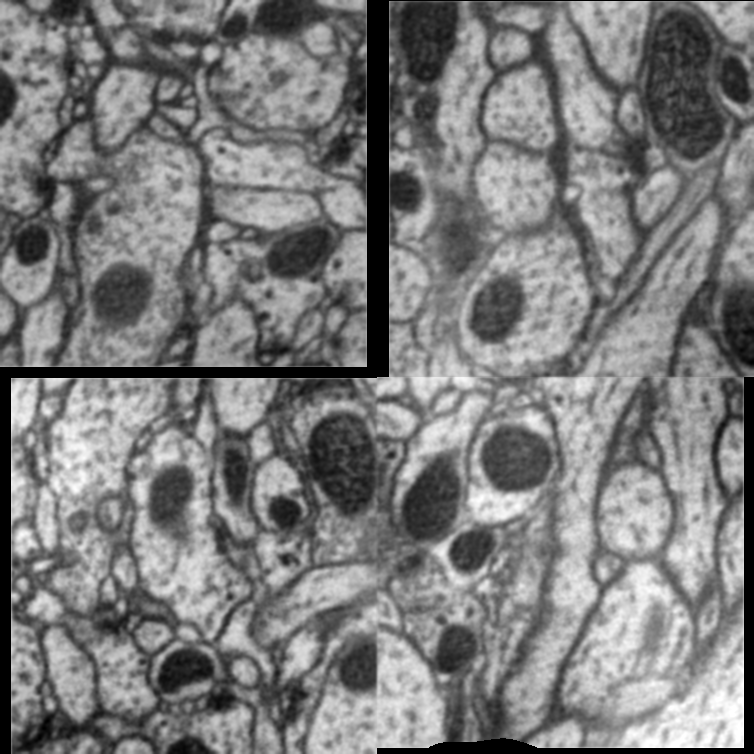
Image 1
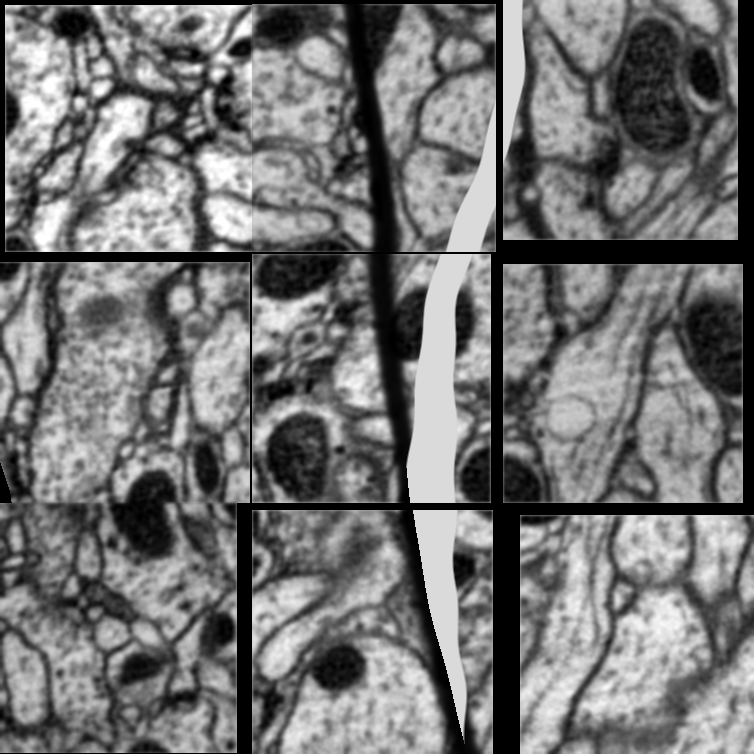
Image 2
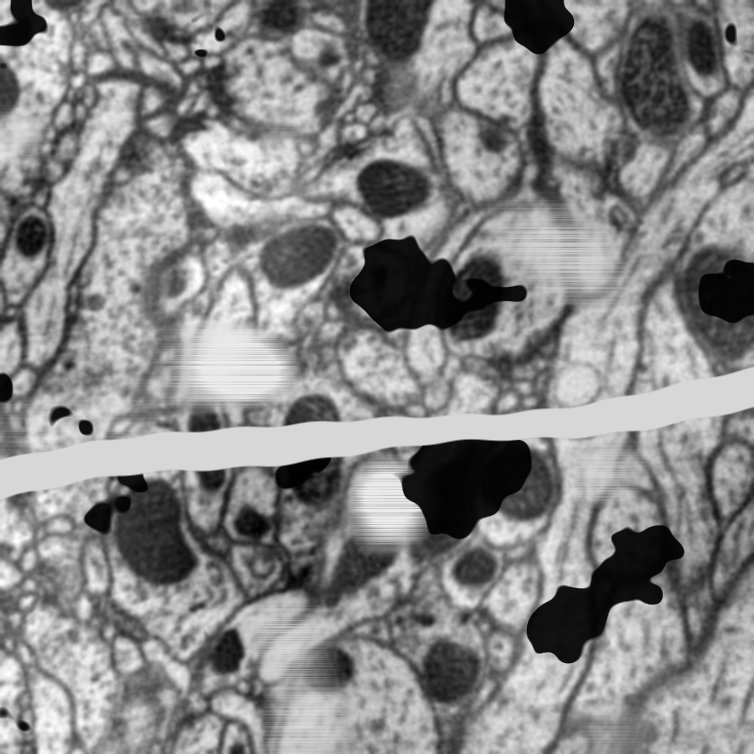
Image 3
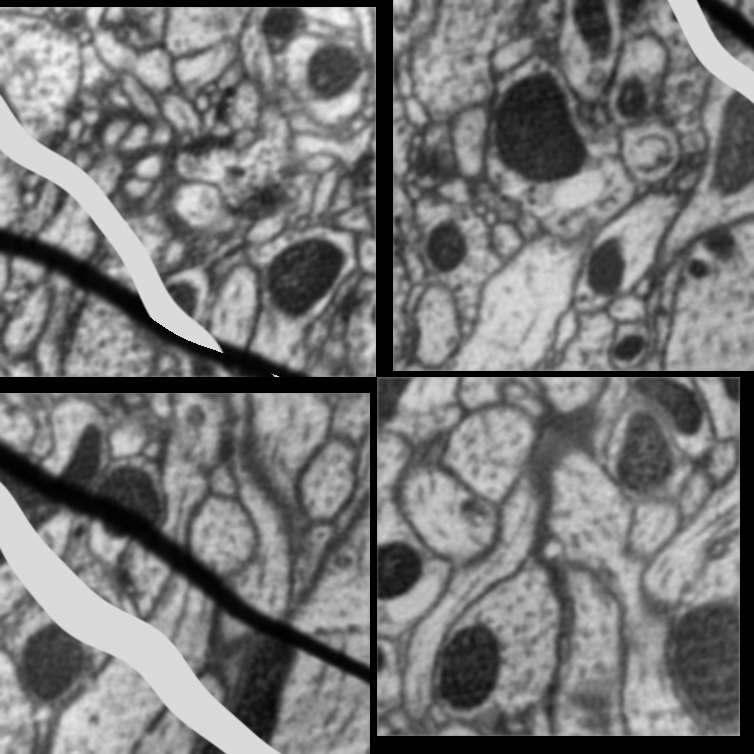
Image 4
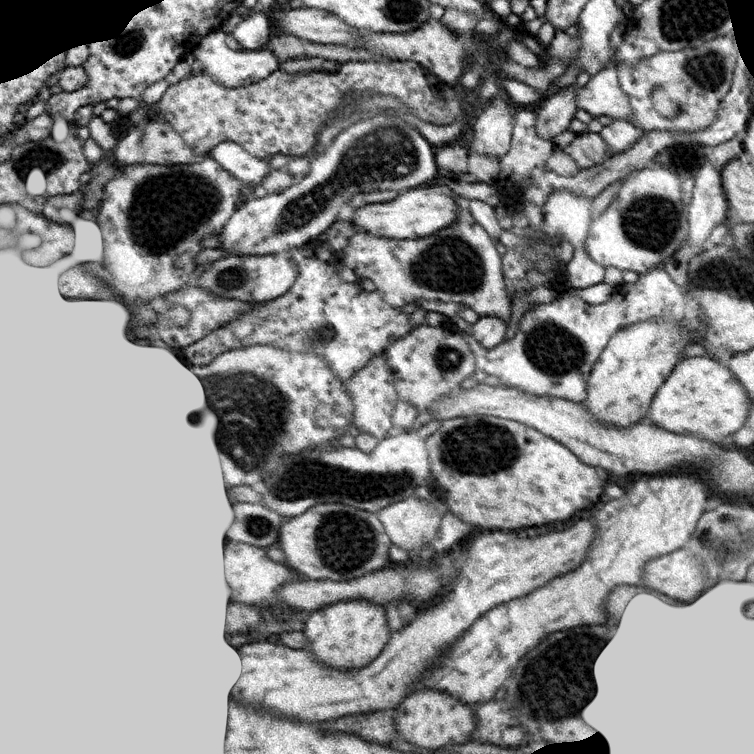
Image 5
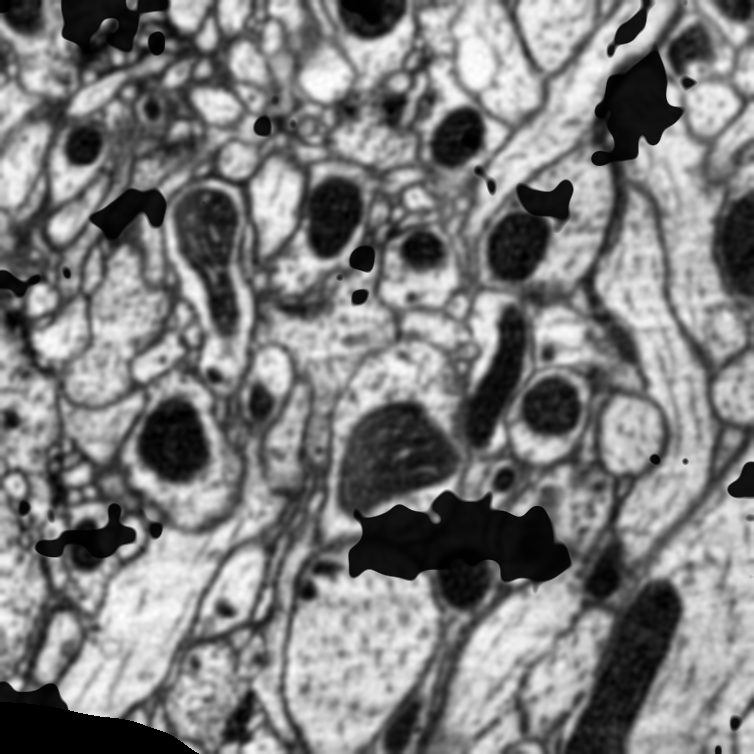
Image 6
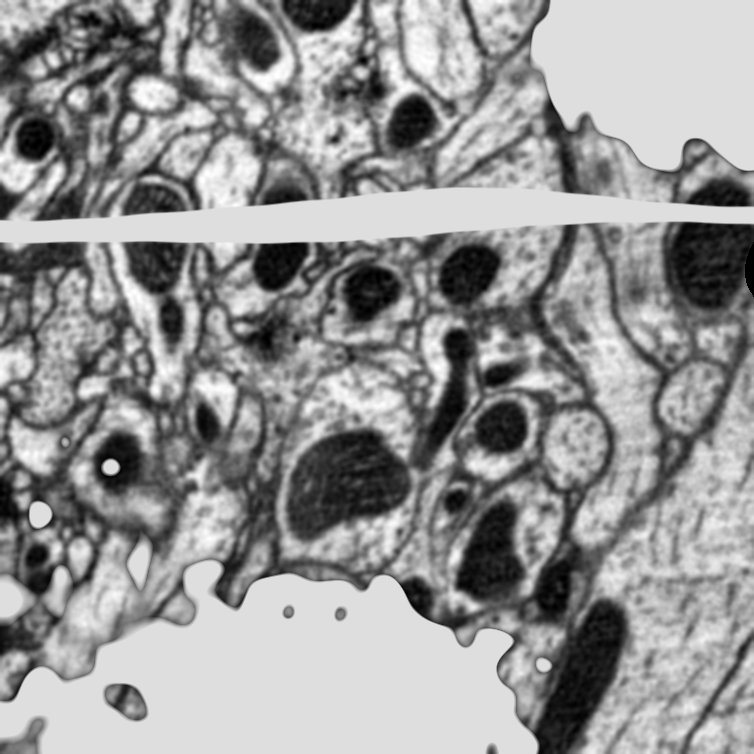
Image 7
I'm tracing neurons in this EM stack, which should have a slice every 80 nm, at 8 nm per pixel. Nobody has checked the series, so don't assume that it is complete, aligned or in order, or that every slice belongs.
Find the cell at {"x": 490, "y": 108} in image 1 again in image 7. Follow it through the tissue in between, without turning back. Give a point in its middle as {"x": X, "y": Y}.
{"x": 505, "y": 2}

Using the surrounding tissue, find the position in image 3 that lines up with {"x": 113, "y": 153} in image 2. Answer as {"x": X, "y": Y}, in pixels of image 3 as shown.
{"x": 116, "y": 131}

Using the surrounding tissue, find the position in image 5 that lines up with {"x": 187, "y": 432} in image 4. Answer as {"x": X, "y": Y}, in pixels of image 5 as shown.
{"x": 426, "y": 575}

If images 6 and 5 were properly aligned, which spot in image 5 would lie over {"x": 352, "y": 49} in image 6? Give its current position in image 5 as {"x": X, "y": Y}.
{"x": 601, "y": 220}

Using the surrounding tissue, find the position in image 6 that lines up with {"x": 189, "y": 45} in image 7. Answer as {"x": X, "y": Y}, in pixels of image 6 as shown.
{"x": 239, "y": 52}

